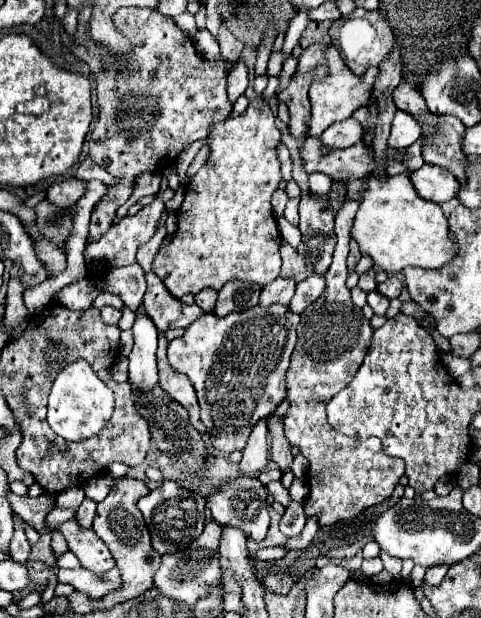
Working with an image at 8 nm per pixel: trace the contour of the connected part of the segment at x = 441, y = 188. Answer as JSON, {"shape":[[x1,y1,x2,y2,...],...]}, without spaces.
{"shape":[[425,164,419,170,415,170,411,174,411,180,417,194,435,204,443,204,455,198,457,190,461,188,457,178,449,170,433,166,433,164]]}

